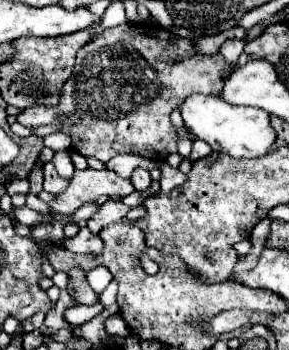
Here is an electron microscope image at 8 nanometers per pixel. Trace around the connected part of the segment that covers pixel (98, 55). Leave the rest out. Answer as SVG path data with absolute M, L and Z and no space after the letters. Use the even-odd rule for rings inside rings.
M118 25L112 29L104 29L94 41L90 41L86 47L82 47L76 55L76 65L72 71L72 77L64 83L62 99L58 107L30 107L24 109L22 115L18 115L18 123L26 125L28 129L40 127L40 125L56 125L60 131L68 133L72 137L72 149L82 155L92 155L106 163L114 155L140 155L152 161L164 161L170 153L176 153L178 145L178 131L170 121L170 113L178 109L188 95L194 93L220 93L224 87L224 79L234 71L220 53L214 55L202 55L196 51L194 43L190 39L182 39L158 25L154 27L138 27L138 25ZM78 113L80 123L78 125L60 125L56 123L58 115Z

